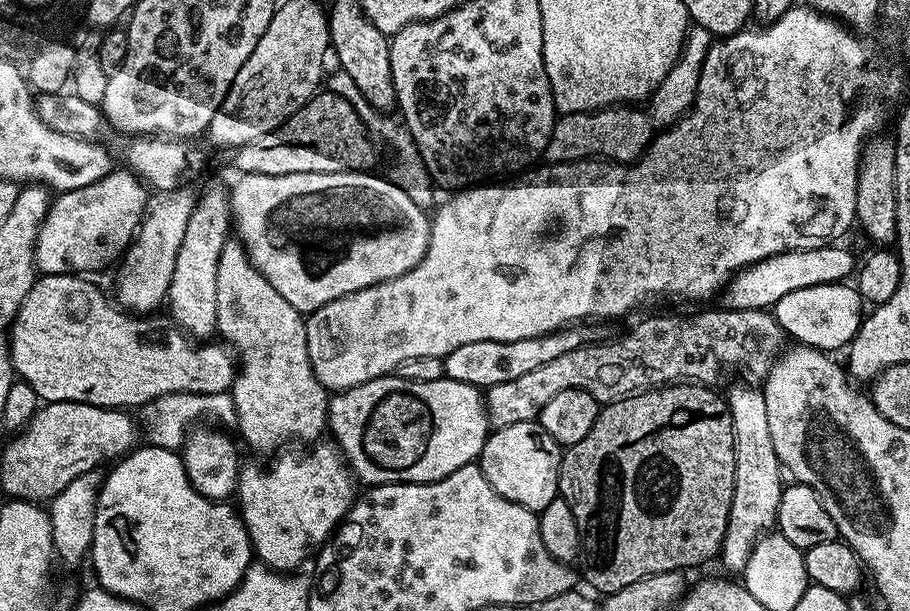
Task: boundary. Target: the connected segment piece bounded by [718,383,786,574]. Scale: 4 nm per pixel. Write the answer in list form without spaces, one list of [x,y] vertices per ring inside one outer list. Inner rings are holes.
[[[740,384],[726,392],[734,430],[734,494],[730,498],[730,518],[726,522],[726,534],[718,560],[724,563],[728,571],[725,573],[728,574],[743,573],[756,543],[776,528],[778,502],[786,483],[778,454],[774,454],[766,398],[759,387],[748,384]]]

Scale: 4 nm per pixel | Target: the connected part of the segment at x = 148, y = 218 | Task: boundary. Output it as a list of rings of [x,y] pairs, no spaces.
[[[188,186],[176,188],[159,198],[161,200],[157,204],[155,201],[140,221],[139,229],[123,257],[124,269],[116,284],[115,299],[119,307],[132,314],[152,314],[159,304],[161,307],[165,303],[170,278],[174,278],[176,255],[182,246],[186,224],[190,222],[190,214],[194,214],[197,201]]]

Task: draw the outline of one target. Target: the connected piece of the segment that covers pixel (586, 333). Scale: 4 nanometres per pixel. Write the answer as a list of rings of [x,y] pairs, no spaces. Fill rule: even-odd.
[[[569,326],[538,338],[522,338],[518,342],[466,342],[466,346],[458,346],[458,350],[443,357],[444,375],[454,382],[466,382],[487,390],[502,382],[511,382],[513,378],[522,378],[522,374],[530,374],[530,370],[538,370],[538,366],[546,366],[546,362],[554,362],[554,358],[562,358],[562,354],[583,344],[599,341],[601,336],[596,328],[599,327]]]

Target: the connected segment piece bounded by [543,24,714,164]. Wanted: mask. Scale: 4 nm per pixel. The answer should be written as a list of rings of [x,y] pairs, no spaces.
[[[692,24],[679,58],[674,62],[670,74],[666,74],[664,81],[652,93],[646,106],[617,106],[601,108],[599,112],[569,112],[561,115],[552,128],[543,159],[550,164],[569,164],[585,158],[603,158],[609,162],[639,160],[657,135],[672,127],[695,104],[702,62],[713,43],[710,30]]]

